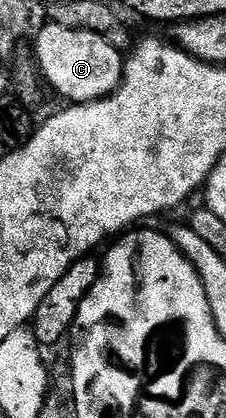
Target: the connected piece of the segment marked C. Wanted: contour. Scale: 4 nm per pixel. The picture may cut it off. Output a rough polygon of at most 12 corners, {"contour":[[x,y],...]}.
{"contour":[[47,25],[34,61],[72,104],[109,98],[125,59],[101,34]]}

